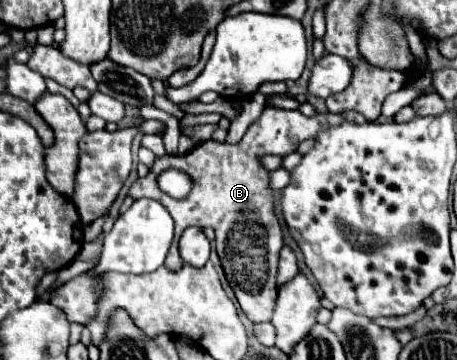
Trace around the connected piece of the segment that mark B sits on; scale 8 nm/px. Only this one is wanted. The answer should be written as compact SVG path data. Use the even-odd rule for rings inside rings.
M266 106L264 114L260 116L260 120L256 120L248 132L244 134L244 138L238 144L228 144L228 142L218 142L218 140L204 140L200 144L194 146L192 152L184 154L184 156L172 156L172 154L164 154L160 158L154 160L154 166L150 168L150 172L144 178L138 178L132 186L128 196L132 198L152 198L158 200L174 218L176 224L176 232L174 232L174 240L170 246L170 252L166 256L164 266L168 270L178 270L182 268L183 261L178 254L178 238L180 234L186 230L186 226L212 226L216 232L216 248L218 248L218 256L224 268L224 274L238 298L240 308L244 310L244 314L248 316L250 322L270 322L272 312L274 312L274 304L276 304L276 274L278 274L278 256L280 250L284 246L284 236L282 236L282 228L278 222L278 216L274 214L274 190L268 188L270 184L270 170L266 170L262 166L262 156L264 154L292 154L296 150L296 146L300 142L304 142L306 138L314 138L318 132L328 130L332 126L338 126L342 122L356 122L362 124L366 122L366 118L362 114L354 110L349 110L340 114L317 113L314 117L304 116L300 110L282 110L276 106ZM166 168L180 168L184 172L188 172L194 178L194 188L190 192L188 198L184 200L174 200L168 194L160 192L158 184L156 184L156 176L166 170Z

